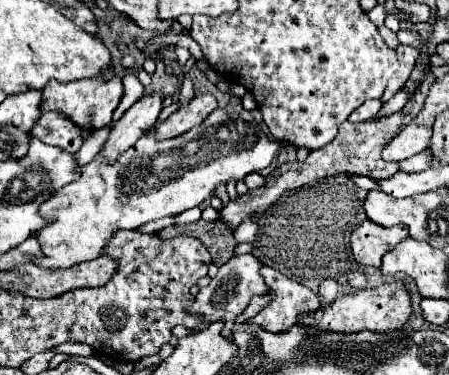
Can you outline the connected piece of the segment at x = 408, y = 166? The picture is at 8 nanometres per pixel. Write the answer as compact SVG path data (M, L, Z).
M429 150L421 152L421 154L415 154L413 158L407 158L407 160L397 162L397 166L399 166L399 170L401 170L401 172L421 172L421 170L429 168L429 164L431 164Z

